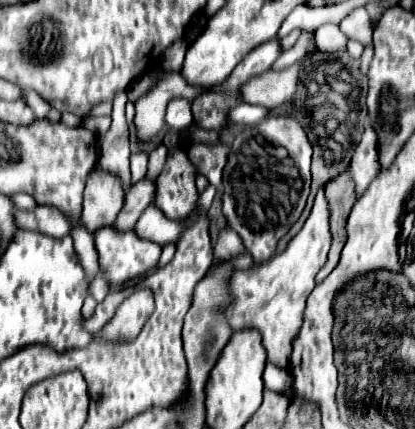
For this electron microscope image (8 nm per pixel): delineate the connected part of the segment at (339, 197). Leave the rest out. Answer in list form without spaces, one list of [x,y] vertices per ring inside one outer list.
[[[343,171],[341,175],[329,179],[327,185],[325,185],[325,195],[327,195],[329,207],[331,207],[331,235],[333,235],[333,245],[331,245],[327,263],[317,273],[317,283],[321,283],[335,269],[335,265],[339,263],[341,249],[343,249],[343,245],[347,241],[345,223],[347,223],[351,207],[353,207],[353,203],[357,199],[353,177],[349,177],[349,171]]]

